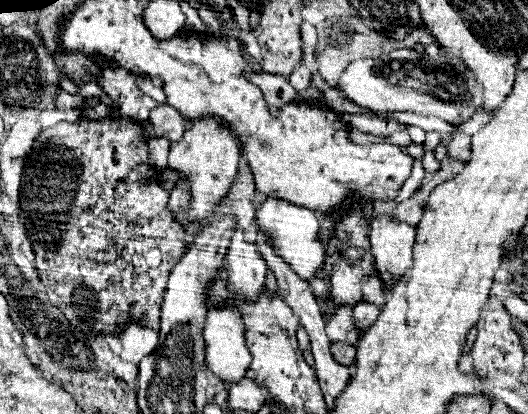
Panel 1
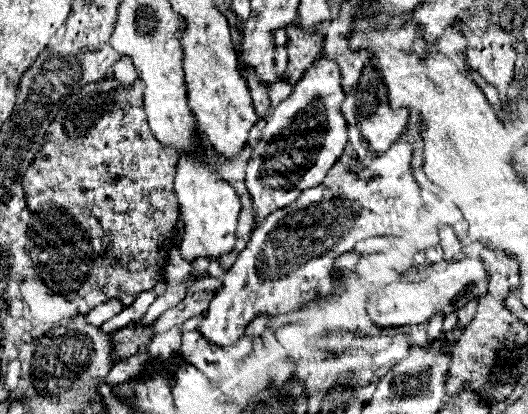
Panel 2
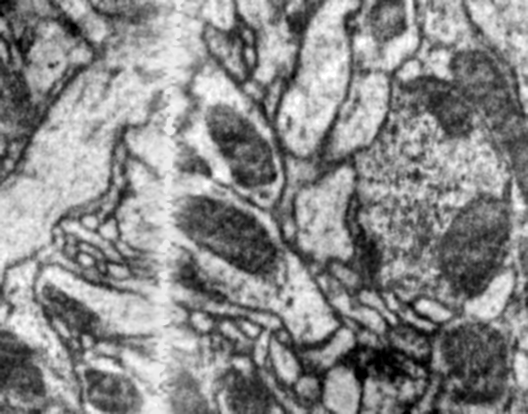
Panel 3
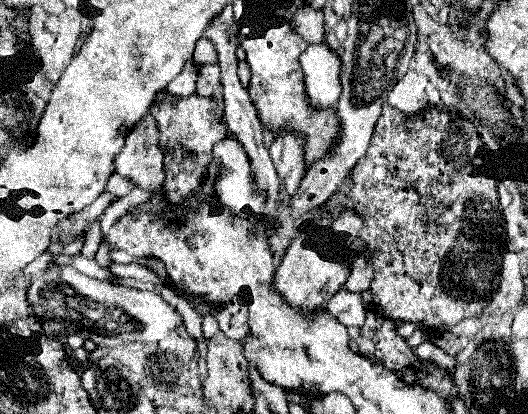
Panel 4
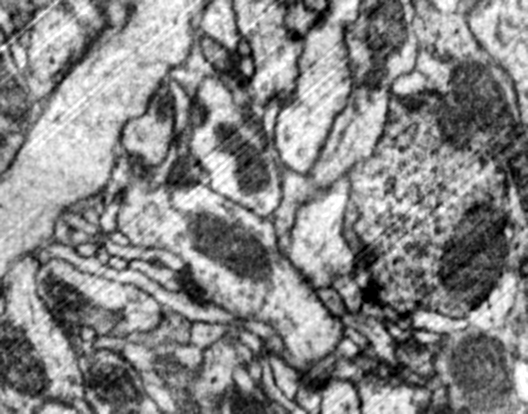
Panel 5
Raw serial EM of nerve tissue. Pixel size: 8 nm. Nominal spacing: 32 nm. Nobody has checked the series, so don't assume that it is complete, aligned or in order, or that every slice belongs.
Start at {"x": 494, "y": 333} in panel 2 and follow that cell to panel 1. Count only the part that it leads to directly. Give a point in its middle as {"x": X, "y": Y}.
{"x": 469, "y": 17}

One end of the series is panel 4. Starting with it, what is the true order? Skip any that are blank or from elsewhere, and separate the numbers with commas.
4, 1, 5, 3, 2

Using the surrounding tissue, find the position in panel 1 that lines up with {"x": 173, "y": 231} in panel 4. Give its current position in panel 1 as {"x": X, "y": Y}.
{"x": 351, "y": 170}

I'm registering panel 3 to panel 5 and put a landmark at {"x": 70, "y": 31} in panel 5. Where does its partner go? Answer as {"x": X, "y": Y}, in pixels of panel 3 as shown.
{"x": 69, "y": 40}

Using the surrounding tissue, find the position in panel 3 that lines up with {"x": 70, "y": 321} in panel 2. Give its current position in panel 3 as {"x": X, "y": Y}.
{"x": 464, "y": 317}

